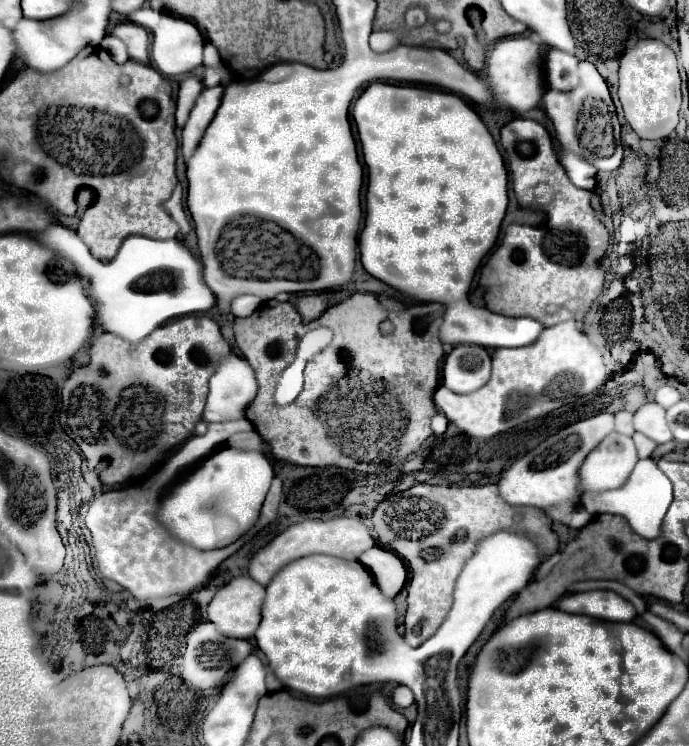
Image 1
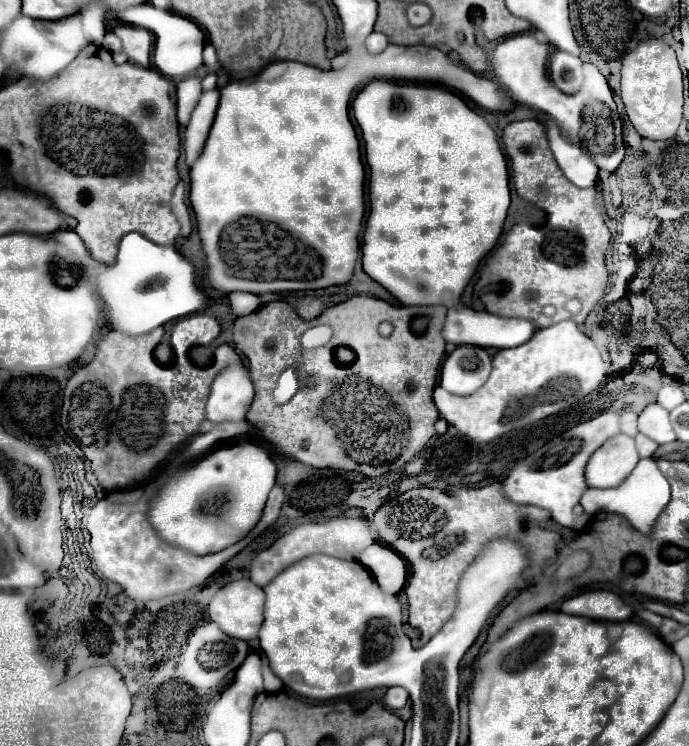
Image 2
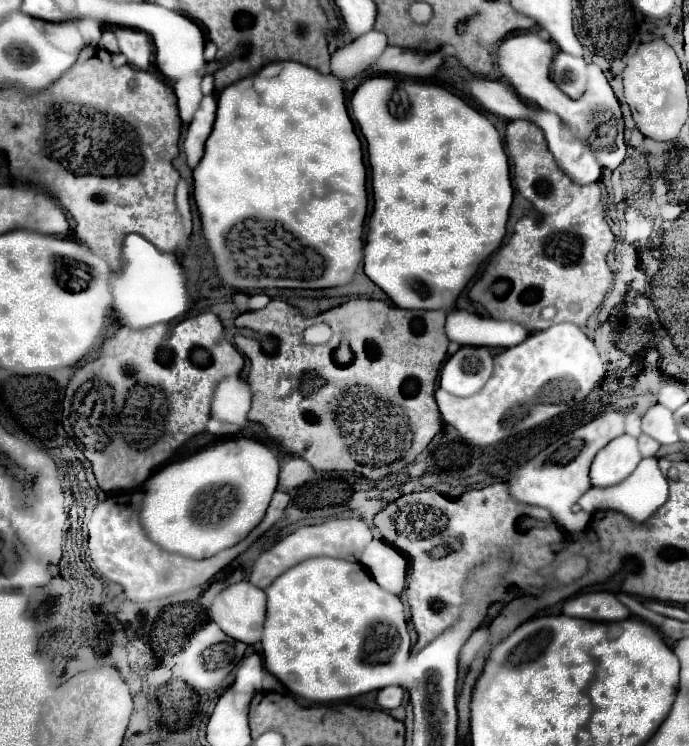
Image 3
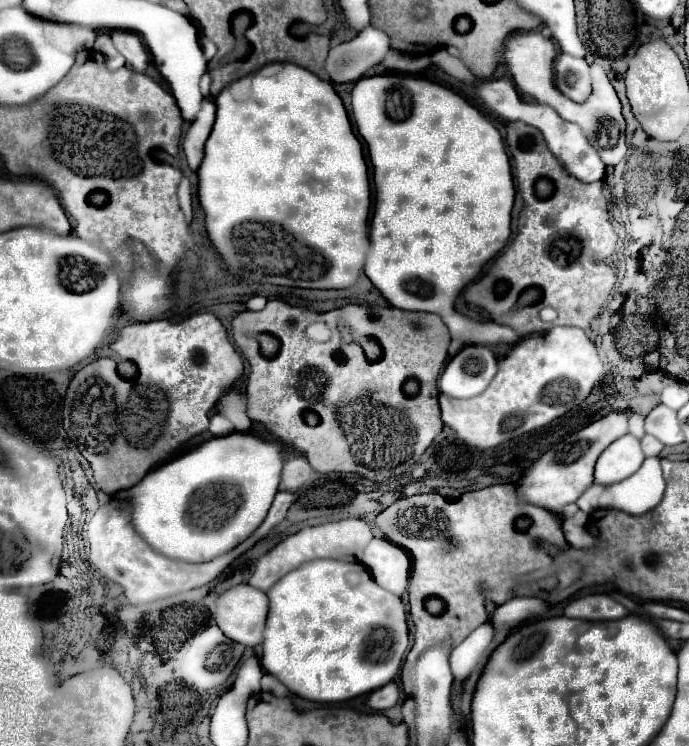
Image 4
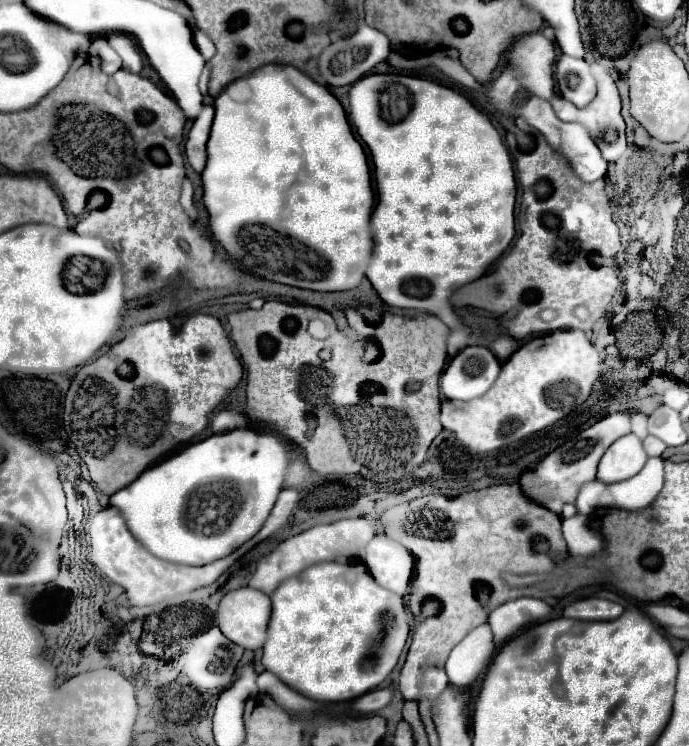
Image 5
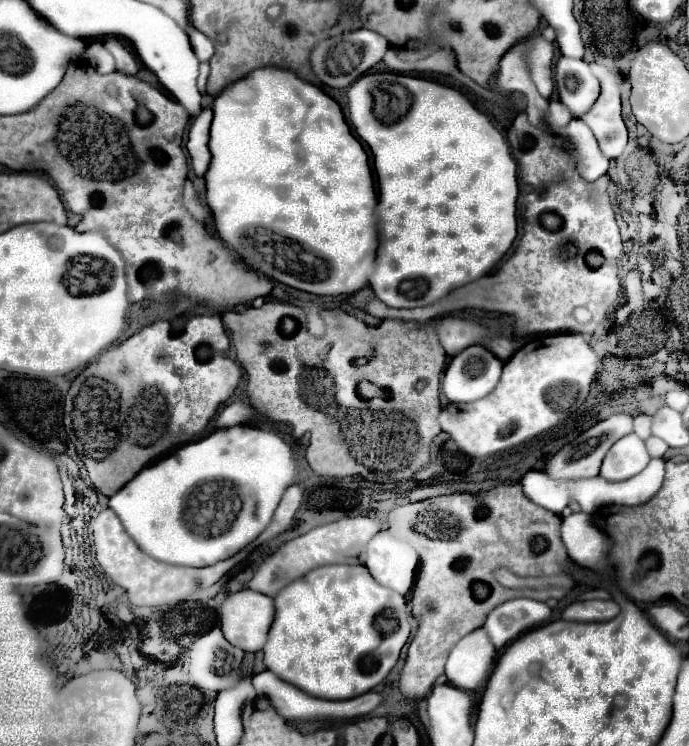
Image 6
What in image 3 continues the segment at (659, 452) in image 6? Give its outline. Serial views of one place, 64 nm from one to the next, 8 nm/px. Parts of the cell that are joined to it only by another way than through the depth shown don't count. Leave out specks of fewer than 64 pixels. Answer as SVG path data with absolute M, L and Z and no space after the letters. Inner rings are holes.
M642 434L638 438L638 446L640 446L640 454L642 456L656 456L656 452L660 448L660 444L656 440L652 440L650 436L646 436L646 434Z

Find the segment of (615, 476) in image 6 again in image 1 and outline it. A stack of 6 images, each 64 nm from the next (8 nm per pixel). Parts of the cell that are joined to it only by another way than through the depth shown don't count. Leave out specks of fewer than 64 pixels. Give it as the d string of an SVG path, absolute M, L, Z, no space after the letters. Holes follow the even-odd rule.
M612 432L580 466L580 494L600 494L620 488L638 462L630 436Z

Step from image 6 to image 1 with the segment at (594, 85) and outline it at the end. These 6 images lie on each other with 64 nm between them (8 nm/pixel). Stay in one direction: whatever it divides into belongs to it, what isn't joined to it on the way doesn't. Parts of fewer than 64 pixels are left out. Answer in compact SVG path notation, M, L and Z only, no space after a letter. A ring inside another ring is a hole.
M548 50L546 54L546 84L552 90L568 92L578 86L578 58L562 50Z

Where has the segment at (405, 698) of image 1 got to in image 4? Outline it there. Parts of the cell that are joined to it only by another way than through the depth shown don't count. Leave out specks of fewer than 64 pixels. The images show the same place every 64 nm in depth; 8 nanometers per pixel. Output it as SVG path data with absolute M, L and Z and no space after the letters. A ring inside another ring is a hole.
M386 684L384 688L378 688L378 690L374 690L374 692L370 694L368 706L370 706L372 710L386 710L386 708L396 706L398 698L400 698L398 686L396 686L396 684Z

